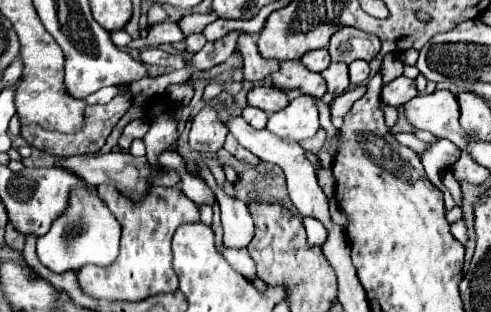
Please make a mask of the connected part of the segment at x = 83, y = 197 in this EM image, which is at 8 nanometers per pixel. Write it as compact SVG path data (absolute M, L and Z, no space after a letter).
M85 184L75 186L71 188L69 206L65 208L65 212L59 218L55 218L51 230L43 238L37 238L37 258L53 274L63 274L69 270L77 272L87 264L107 266L119 254L119 236L121 226L107 208L107 204L99 198L97 188Z

